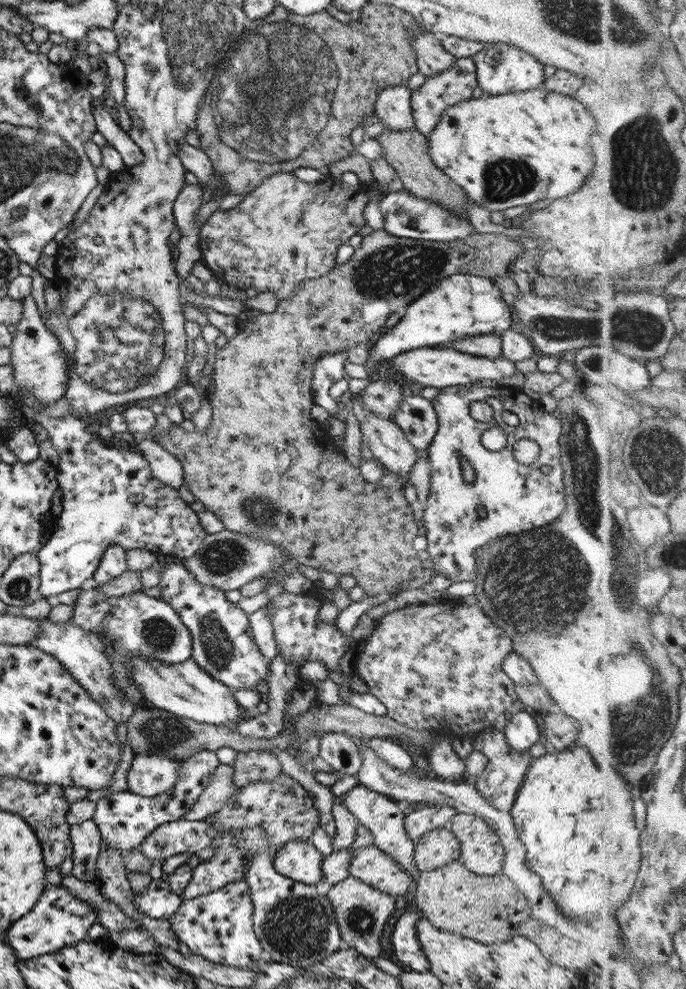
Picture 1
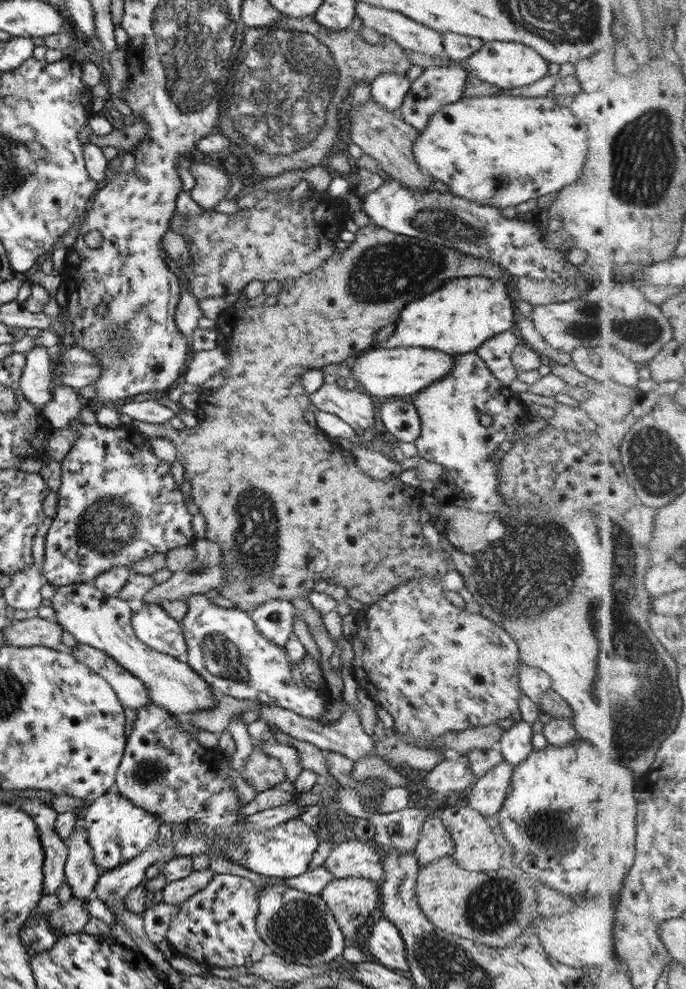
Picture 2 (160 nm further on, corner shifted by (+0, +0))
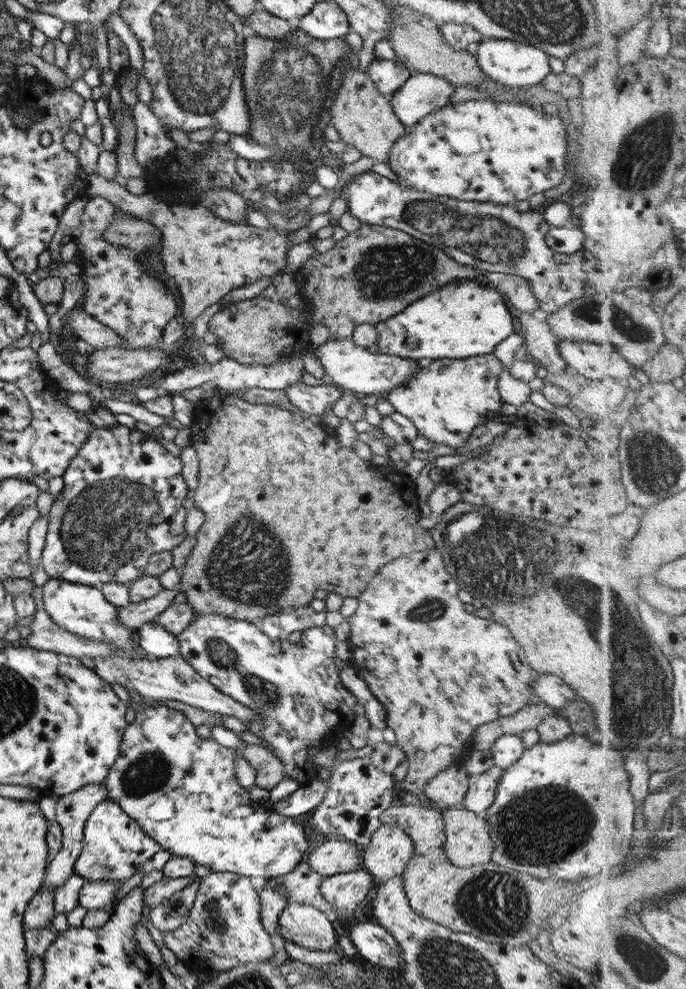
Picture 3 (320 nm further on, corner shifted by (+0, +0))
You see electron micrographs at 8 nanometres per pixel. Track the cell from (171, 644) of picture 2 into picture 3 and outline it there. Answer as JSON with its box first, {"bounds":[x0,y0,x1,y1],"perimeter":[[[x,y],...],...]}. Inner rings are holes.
{"bounds":[135,620,177,659],"perimeter":[[[155,620],[144,622],[135,630],[138,636],[138,646],[142,648],[147,658],[160,659],[177,656],[177,636],[167,633]]]}

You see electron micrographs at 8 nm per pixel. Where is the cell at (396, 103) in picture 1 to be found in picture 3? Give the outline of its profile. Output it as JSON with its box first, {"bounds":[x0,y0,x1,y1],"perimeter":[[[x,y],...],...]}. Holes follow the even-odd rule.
{"bounds":[366,58,410,99],"perimeter":[[[377,58],[369,62],[366,72],[371,82],[377,87],[377,90],[382,95],[385,95],[387,99],[396,92],[397,87],[400,87],[402,82],[405,82],[410,73],[410,71],[405,67],[399,66],[395,61]]]}

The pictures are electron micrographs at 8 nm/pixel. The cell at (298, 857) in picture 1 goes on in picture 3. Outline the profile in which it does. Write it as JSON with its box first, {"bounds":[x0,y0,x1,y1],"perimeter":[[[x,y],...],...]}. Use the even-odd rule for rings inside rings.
{"bounds":[103,705,313,879],"perimeter":[[[165,705],[146,706],[124,728],[117,758],[103,782],[106,798],[117,803],[159,849],[167,850],[171,856],[189,858],[211,873],[232,873],[249,878],[263,876],[265,879],[289,874],[301,862],[313,836],[307,837],[303,826],[293,817],[267,812],[257,806],[249,797],[248,789],[237,782],[234,773],[237,754],[237,750],[217,744],[212,738],[199,738],[183,713]]]}

